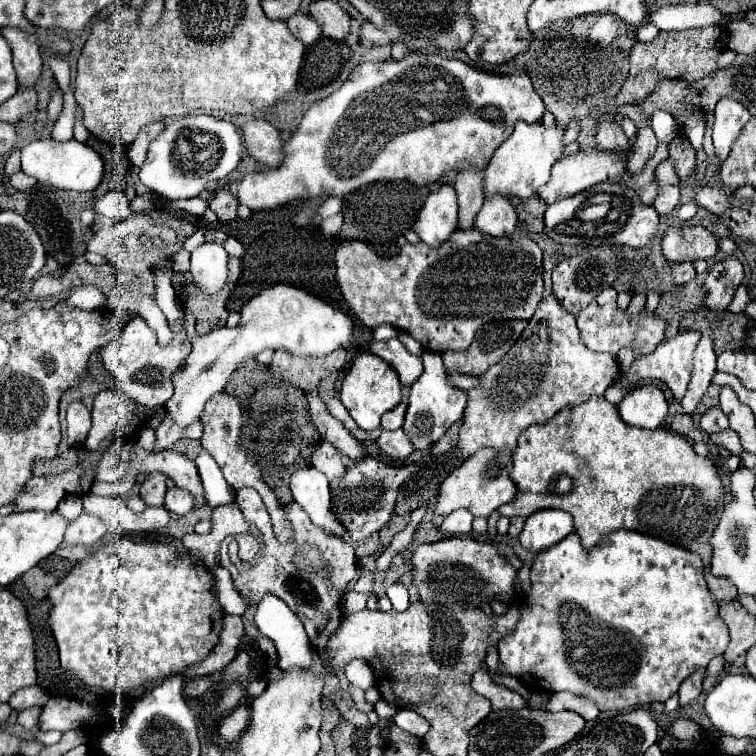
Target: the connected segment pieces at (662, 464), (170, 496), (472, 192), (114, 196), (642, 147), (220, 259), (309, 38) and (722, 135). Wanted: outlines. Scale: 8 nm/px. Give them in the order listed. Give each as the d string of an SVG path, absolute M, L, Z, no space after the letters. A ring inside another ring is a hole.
M594 396L578 406L564 408L554 416L548 424L534 424L520 434L518 446L512 456L512 480L516 482L518 494L512 502L498 508L502 516L528 518L530 514L544 508L566 510L574 518L576 534L582 540L584 548L592 548L600 542L600 538L608 536L614 530L634 530L642 534L650 534L654 538L662 538L670 544L682 546L686 550L698 552L704 560L704 574L708 588L720 606L722 602L730 602L736 598L736 588L730 580L722 580L710 576L710 544L708 538L714 532L714 524L718 522L718 502L720 508L726 500L726 492L718 470L710 458L702 458L692 450L692 444L680 434L672 434L664 428L644 430L634 428L622 422L614 404L610 404L604 396ZM562 476L572 480L572 488L568 492L560 492L556 486Z
M170 488L164 498L164 508L174 514L188 514L194 508L194 496L182 488Z
M468 168L468 170L458 172L454 190L458 196L458 228L468 230L468 228L472 228L474 218L484 204L482 170Z
M106 192L104 196L96 198L92 208L102 216L102 218L110 218L112 222L120 222L120 220L126 220L132 210L130 210L130 202L126 198L124 192Z
M644 124L644 126L638 130L638 136L636 136L636 142L634 142L634 146L632 146L630 160L628 160L628 170L630 170L630 174L640 174L640 172L644 170L646 162L654 156L656 146L658 146L656 134L652 132L650 124Z
M204 242L192 252L190 274L204 294L218 294L228 278L228 254L222 244Z
M298 12L298 14L290 16L286 20L286 24L288 24L290 34L296 36L298 40L302 40L306 46L310 46L314 40L318 40L322 36L322 30L314 22L314 18L312 16L306 16L304 12Z
M722 98L716 104L714 110L714 126L712 126L712 140L716 148L716 156L720 162L726 160L726 156L732 150L732 144L736 142L742 126L750 120L750 112L738 104L736 100Z

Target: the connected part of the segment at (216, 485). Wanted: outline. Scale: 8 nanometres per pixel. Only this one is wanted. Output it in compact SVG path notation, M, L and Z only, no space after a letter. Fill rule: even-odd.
M200 446L198 456L196 456L194 460L196 460L198 472L200 472L204 490L206 490L206 502L208 502L212 508L234 502L234 492L232 492L232 488L230 488L228 482L224 480L224 476L222 476L222 472L220 472L218 464L212 460L212 456L210 456L202 446Z

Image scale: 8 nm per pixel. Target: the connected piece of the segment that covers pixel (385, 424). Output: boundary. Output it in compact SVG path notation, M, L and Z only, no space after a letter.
M400 402L396 408L392 408L390 412L386 412L382 416L382 428L384 430L398 430L404 422L404 414L406 414L406 404Z

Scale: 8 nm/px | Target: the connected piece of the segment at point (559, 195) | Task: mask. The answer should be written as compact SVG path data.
M582 150L578 152L576 156L568 156L568 158L562 158L558 160L554 166L552 166L552 174L550 174L550 180L538 188L538 198L544 200L546 204L554 204L556 200L562 200L562 198L568 198L568 196L574 196L594 184L600 184L600 182L620 182L620 176L626 172L626 156L618 156L618 154L608 154L608 152L600 152L600 150Z

